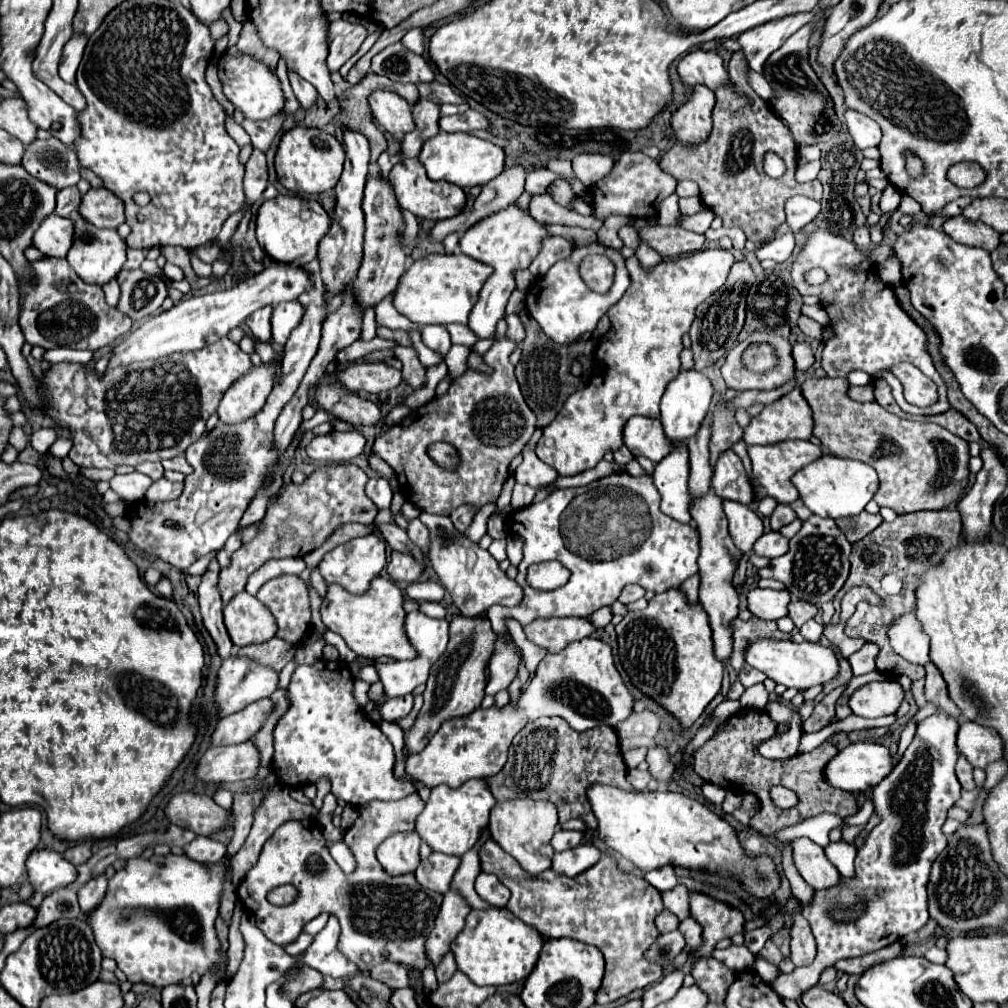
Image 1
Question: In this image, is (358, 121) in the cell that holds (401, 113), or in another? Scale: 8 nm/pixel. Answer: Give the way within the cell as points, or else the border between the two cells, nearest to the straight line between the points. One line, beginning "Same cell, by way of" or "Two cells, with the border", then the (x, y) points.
Two cells, with the border (385, 132), (375, 124), (371, 116), (368, 97), (372, 91), (376, 89), (393, 91), (412, 106)

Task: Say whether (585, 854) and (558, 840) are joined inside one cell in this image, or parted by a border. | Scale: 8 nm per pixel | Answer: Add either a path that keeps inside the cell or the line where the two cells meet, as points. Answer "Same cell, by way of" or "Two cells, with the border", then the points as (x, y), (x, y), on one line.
Two cells, with the border (555, 852), (562, 852), (570, 849), (575, 849), (578, 845), (581, 845), (584, 842)

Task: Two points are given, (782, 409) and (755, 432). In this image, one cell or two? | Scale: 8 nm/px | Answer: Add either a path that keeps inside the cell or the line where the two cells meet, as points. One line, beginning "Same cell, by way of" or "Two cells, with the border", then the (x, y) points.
Same cell, by way of (782, 432), (756, 427)

